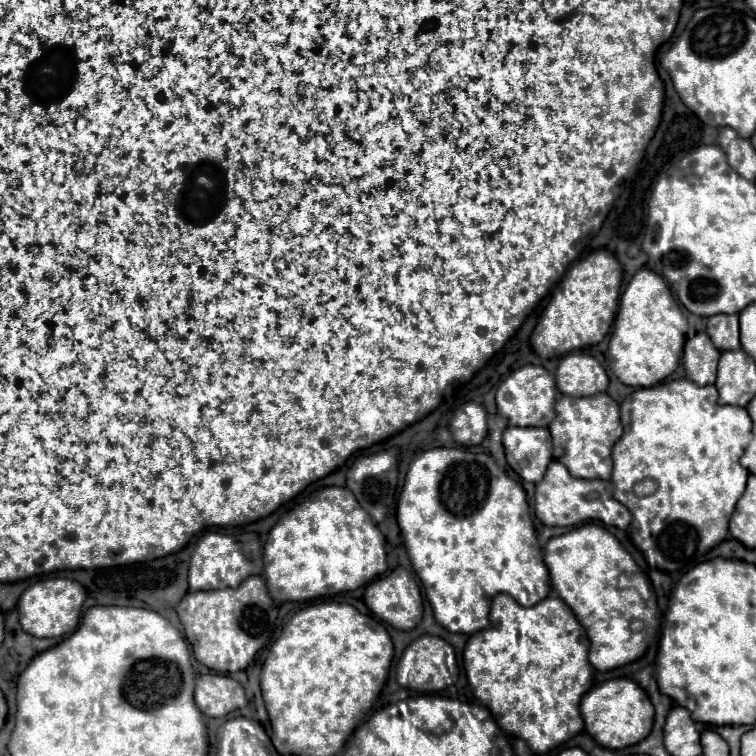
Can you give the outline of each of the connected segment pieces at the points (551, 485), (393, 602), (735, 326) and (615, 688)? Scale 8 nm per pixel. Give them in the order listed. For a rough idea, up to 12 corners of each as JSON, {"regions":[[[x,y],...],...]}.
{"regions":[[[553,460],[535,490],[545,526],[597,520],[627,530],[607,480],[573,478]],[[403,566],[371,582],[365,604],[397,630],[423,616],[419,584]],[[717,314],[707,334],[717,350],[739,348],[739,316]],[[629,678],[583,696],[585,730],[619,750],[647,738],[653,704]]]}

